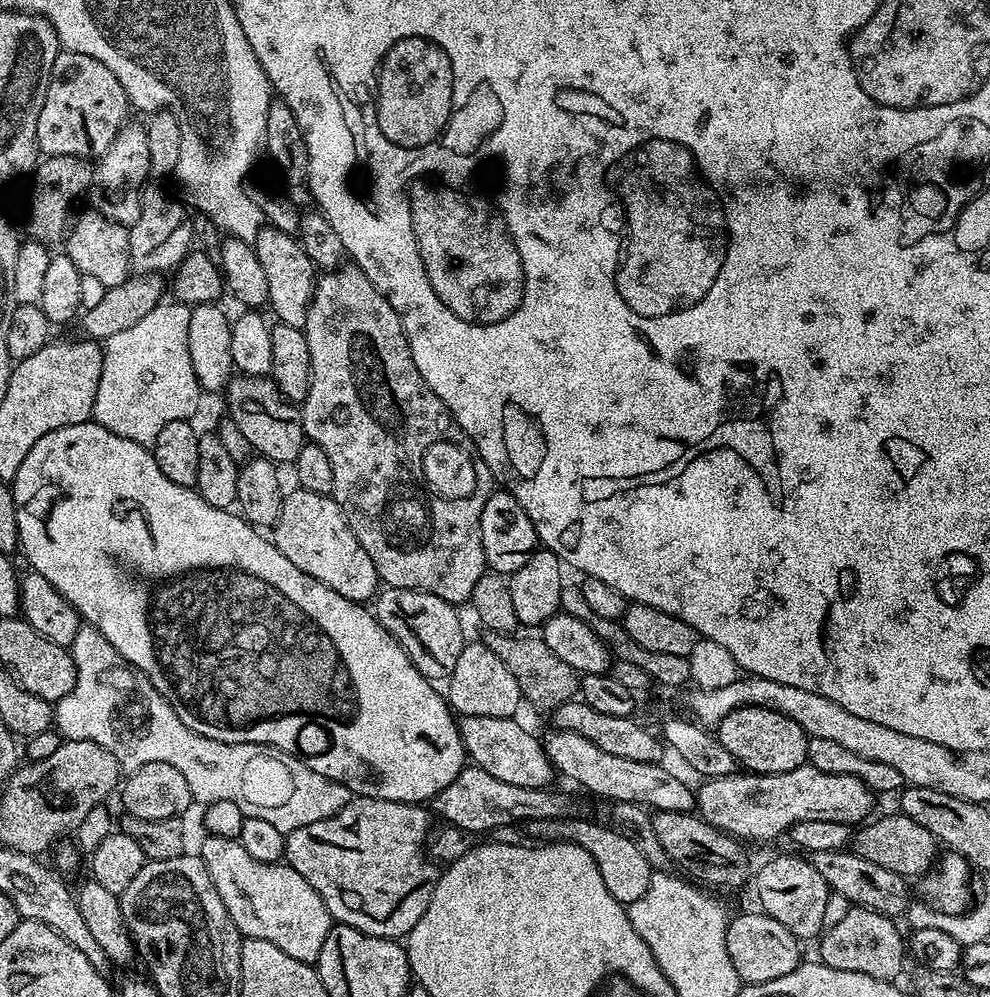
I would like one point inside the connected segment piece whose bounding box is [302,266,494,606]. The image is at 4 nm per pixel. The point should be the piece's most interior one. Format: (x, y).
(372, 414)

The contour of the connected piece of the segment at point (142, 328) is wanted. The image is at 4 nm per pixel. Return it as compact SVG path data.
M153 314L130 326L130 330L118 330L118 334L110 334L110 338L103 341L104 366L92 412L95 423L122 438L130 438L130 442L151 446L155 444L158 434L162 434L162 426L193 419L202 389L187 349L187 324L184 318L164 321L160 314Z

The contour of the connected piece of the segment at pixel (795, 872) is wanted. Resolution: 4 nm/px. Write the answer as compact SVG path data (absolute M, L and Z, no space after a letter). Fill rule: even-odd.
M800 854L792 855L796 856L776 856L766 861L757 872L755 869L756 896L765 916L774 918L774 922L782 922L782 926L801 941L815 941L825 931L822 914L825 913L830 889L807 858Z

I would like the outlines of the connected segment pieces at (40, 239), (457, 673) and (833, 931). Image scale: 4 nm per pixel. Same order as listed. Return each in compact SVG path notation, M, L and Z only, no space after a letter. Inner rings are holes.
M44 156L38 167L31 173L32 201L24 212L27 235L37 243L53 246L67 237L73 223L72 203L89 191L93 161L81 156Z
M482 642L465 643L462 654L458 654L458 663L449 674L446 687L446 699L453 713L460 716L485 716L486 718L512 718L517 715L522 697L520 687L504 665L502 658Z
M852 906L842 922L830 926L819 937L819 963L834 970L866 974L875 980L895 981L895 976L904 968L904 956L906 960L906 940L903 935L900 937L896 923L893 917L876 913L873 909Z

